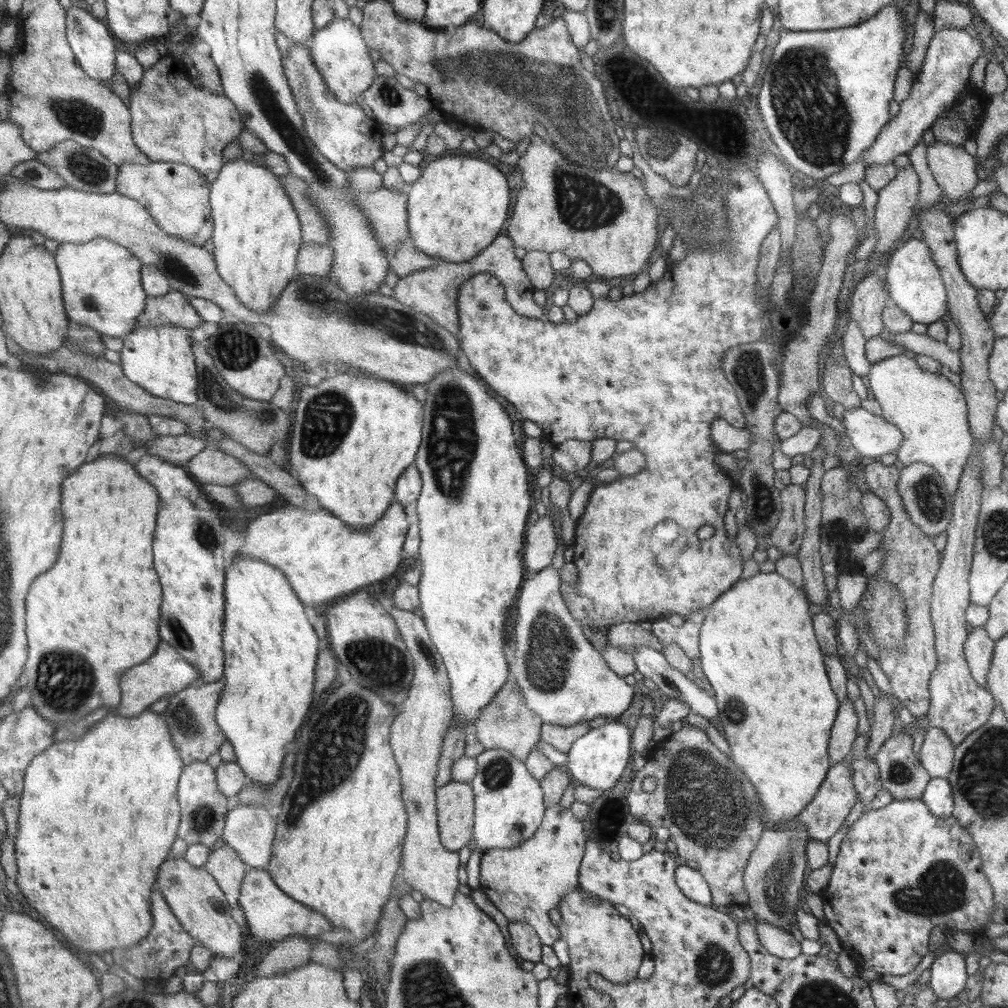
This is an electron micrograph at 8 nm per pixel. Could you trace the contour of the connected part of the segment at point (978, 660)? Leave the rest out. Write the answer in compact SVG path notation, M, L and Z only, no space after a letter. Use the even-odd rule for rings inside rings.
M974 627L963 644L964 656L971 675L982 688L987 688L994 647L995 640L992 640L982 627Z

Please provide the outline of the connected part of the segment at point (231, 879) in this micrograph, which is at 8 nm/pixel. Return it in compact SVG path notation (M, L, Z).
M229 844L212 849L204 868L223 890L231 908L238 908L241 884L248 868L238 853Z

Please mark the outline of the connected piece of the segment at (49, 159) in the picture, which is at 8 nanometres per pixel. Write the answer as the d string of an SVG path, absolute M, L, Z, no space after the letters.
M66 140L56 144L52 150L37 153L37 159L49 166L58 176L61 176L68 187L82 192L110 194L117 192L117 176L119 167L102 156L98 150L85 148L74 140Z

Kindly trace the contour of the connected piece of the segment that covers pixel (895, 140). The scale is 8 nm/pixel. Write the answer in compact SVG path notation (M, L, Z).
M946 28L935 33L924 57L921 72L914 77L910 96L900 105L896 117L891 116L880 132L872 148L862 153L865 167L871 164L892 163L898 155L908 154L922 139L924 131L931 129L933 123L953 104L961 92L970 84L972 65L981 55L982 42L972 38L964 29Z

